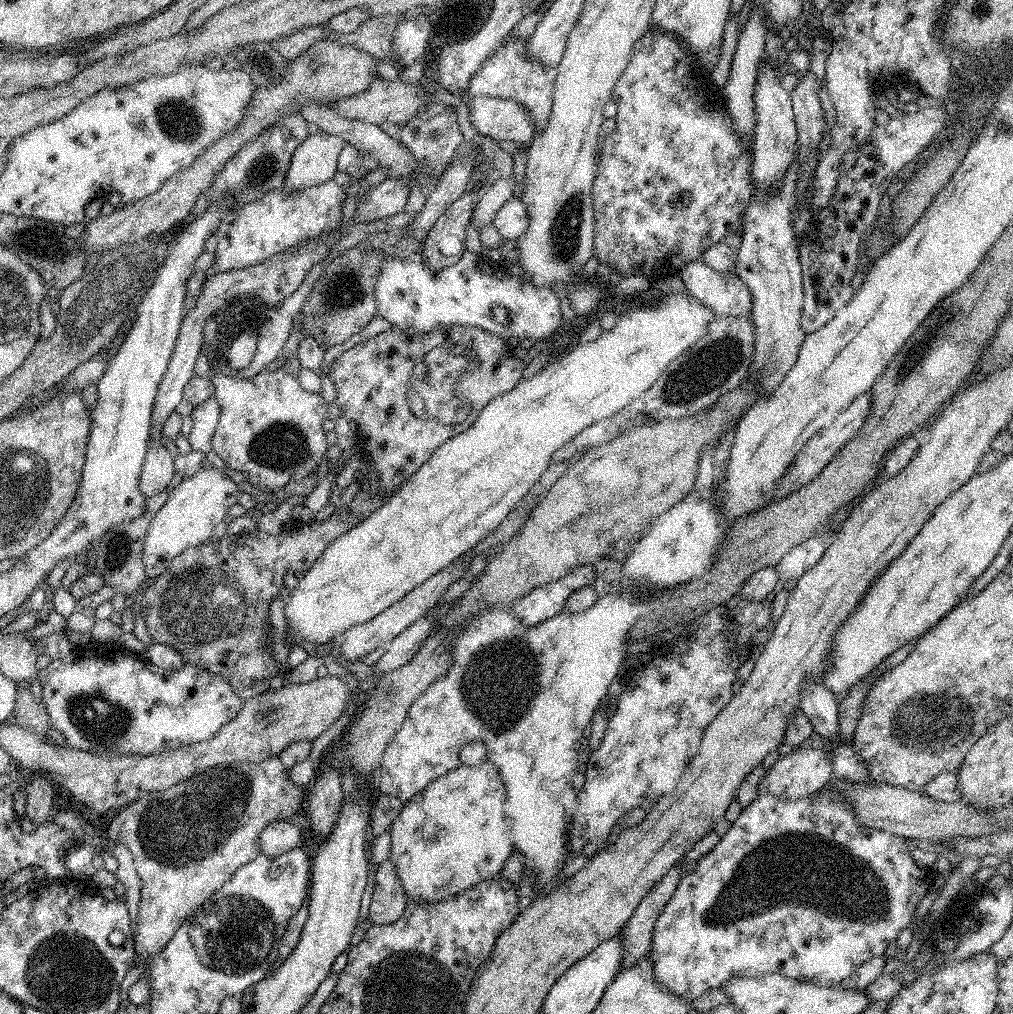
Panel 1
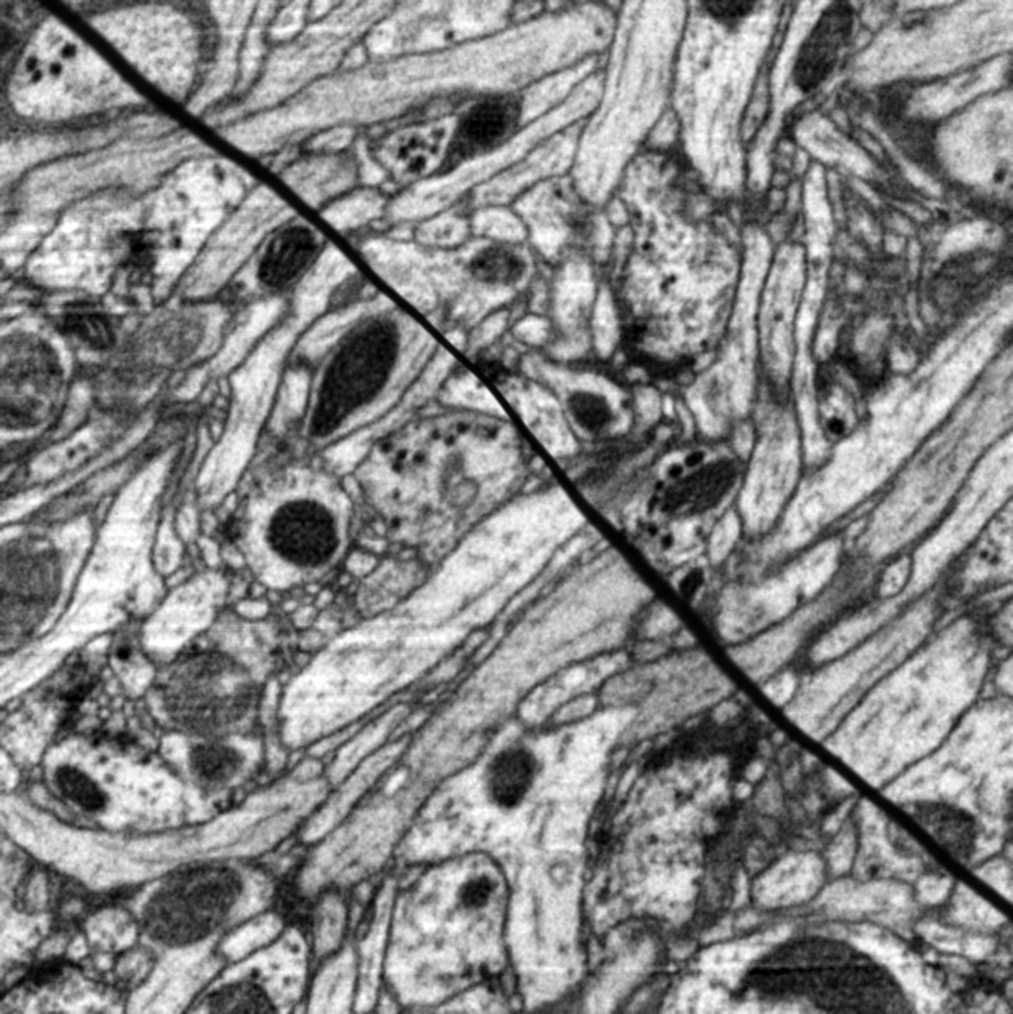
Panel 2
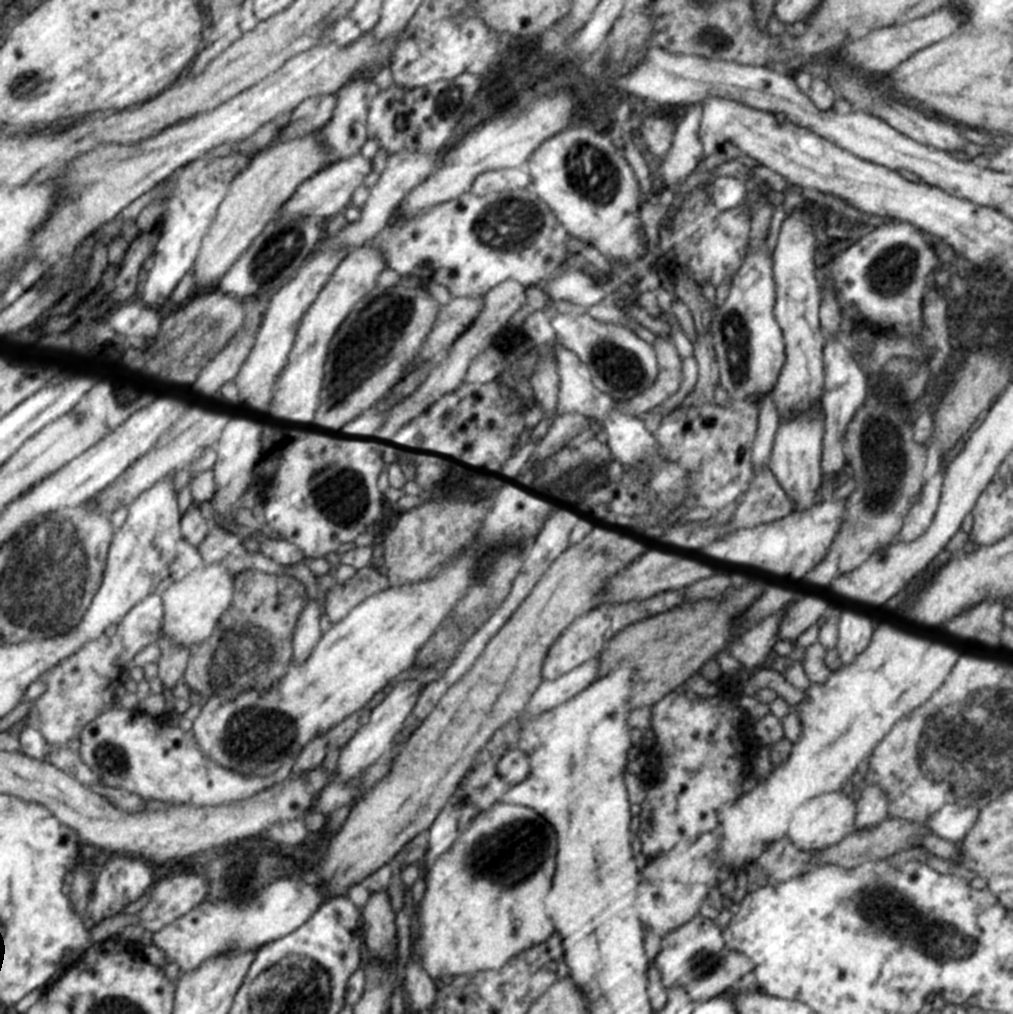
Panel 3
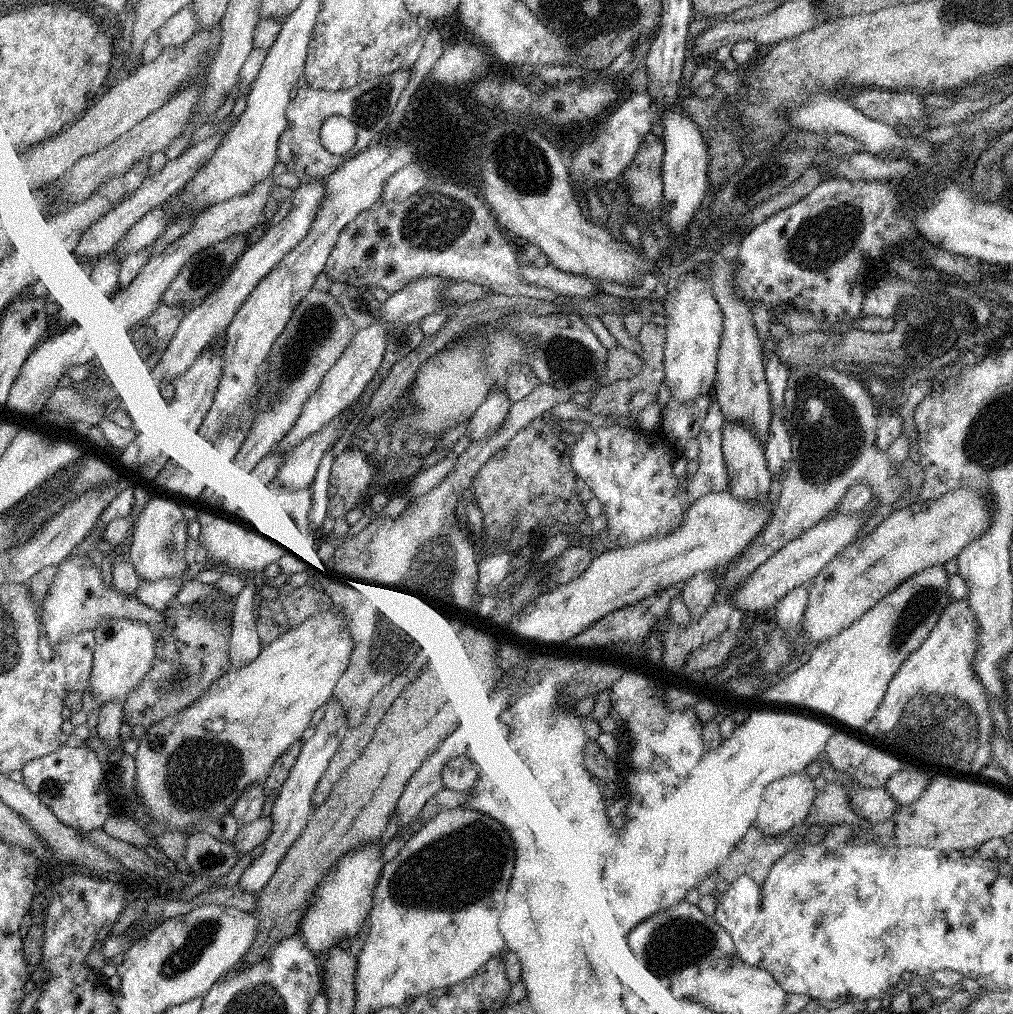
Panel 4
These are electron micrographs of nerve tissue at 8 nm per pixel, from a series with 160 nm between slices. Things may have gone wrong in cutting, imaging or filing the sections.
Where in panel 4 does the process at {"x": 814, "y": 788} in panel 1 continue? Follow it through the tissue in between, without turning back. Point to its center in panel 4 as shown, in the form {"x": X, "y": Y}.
{"x": 788, "y": 802}

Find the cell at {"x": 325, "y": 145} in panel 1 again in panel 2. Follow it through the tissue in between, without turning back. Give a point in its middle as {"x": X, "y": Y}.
{"x": 255, "y": 385}

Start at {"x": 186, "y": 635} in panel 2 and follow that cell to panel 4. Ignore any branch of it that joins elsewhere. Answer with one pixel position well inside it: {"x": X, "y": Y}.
{"x": 125, "y": 652}

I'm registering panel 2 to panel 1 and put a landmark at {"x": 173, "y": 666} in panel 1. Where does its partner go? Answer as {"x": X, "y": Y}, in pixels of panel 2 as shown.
{"x": 178, "y": 749}

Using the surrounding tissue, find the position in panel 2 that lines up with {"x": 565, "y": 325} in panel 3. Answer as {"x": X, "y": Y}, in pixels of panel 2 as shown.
{"x": 545, "y": 375}

